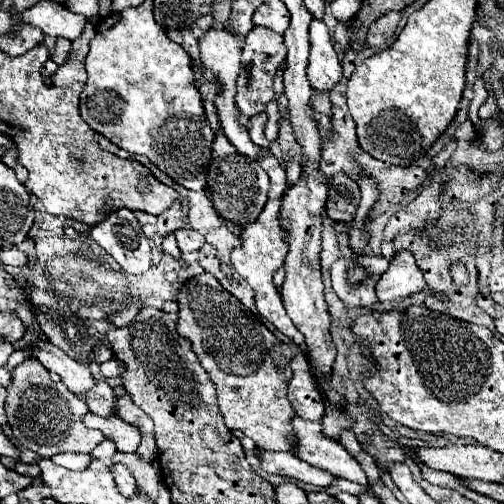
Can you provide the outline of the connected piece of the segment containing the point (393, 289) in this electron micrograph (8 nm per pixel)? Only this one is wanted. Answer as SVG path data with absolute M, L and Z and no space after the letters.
M408 250L398 252L390 260L390 268L376 282L376 296L380 302L408 298L426 286L422 270Z

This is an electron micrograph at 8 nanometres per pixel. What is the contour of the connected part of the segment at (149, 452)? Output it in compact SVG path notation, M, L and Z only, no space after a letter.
M154 428L150 432L142 432L142 442L140 442L140 448L138 448L138 454L152 462L154 456L156 456L156 442L154 442Z

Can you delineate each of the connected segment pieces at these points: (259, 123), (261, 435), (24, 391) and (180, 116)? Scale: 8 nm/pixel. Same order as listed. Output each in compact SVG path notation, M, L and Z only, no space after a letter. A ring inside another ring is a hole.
M260 114L260 116L254 116L250 119L250 138L254 144L262 146L262 148L269 148L270 145L266 134L264 134L264 124L266 122L268 122L268 116L266 114Z
M204 272L200 276L190 278L176 294L178 302L178 334L192 342L194 354L198 356L202 368L208 372L210 380L216 384L218 390L218 406L224 416L224 422L230 430L240 430L248 438L256 442L262 450L288 450L288 434L294 432L290 420L296 416L294 408L288 400L288 382L292 380L292 350L288 344L280 342L244 304L226 292L220 282Z
M28 358L14 368L12 382L8 386L6 414L12 434L22 446L44 458L52 458L60 452L90 452L104 440L104 436L102 432L84 426L86 412L86 402L72 394L62 382L54 382L38 358Z
M138 6L134 10L126 10L126 12L120 12L120 14L110 14L110 16L104 16L98 26L96 26L96 36L94 40L90 42L90 52L86 56L86 72L88 72L88 80L86 80L86 86L80 94L80 116L84 118L84 122L98 134L104 134L110 142L118 144L120 148L128 150L128 152L134 152L134 154L144 154L148 156L162 172L166 172L174 182L178 182L180 186L188 188L188 190L204 190L206 188L206 168L210 166L210 160L212 160L212 142L214 142L214 130L204 114L204 108L202 108L202 96L198 92L198 88L194 88L194 72L192 72L192 58L190 54L176 42L172 42L166 32L156 24L154 20L154 14L150 8L146 6Z

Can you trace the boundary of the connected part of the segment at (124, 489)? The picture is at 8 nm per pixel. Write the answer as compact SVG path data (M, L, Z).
M112 464L110 466L110 472L118 484L118 490L122 492L122 496L132 496L134 494L134 488L136 488L136 480L134 476L128 472L126 466L122 464Z

